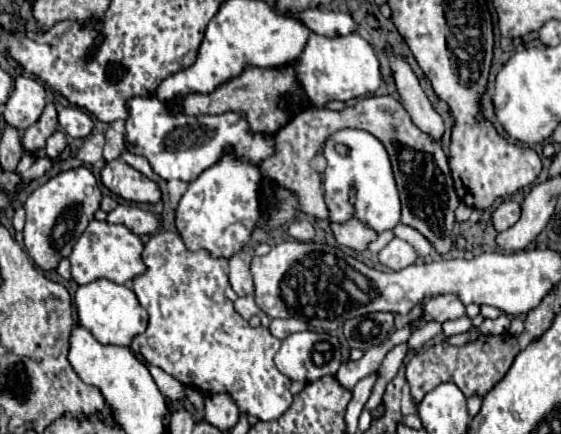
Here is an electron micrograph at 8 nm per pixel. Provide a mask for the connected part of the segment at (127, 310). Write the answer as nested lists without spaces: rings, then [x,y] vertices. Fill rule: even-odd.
[[[93,280],[79,286],[75,292],[75,306],[79,324],[87,328],[101,344],[129,346],[131,340],[147,328],[147,312],[141,308],[135,292],[129,286],[121,286],[111,280]]]

